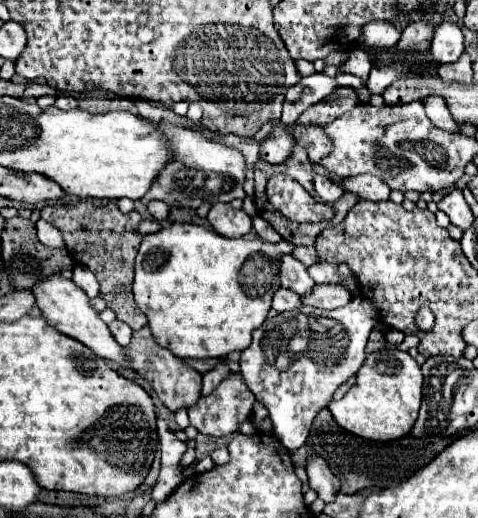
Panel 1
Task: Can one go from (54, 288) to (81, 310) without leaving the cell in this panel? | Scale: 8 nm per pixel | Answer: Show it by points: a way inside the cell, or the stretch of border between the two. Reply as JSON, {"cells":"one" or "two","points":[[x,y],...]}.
{"cells":"one","points":[[65,302]]}

